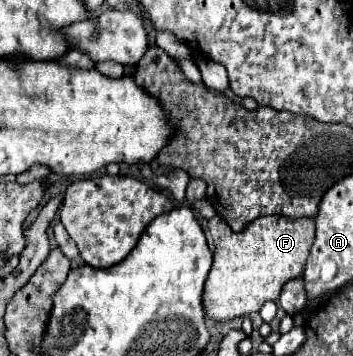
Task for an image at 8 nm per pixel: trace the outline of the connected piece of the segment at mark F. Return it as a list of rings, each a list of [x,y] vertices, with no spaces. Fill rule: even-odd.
[[[214,215],[212,219],[208,219],[208,229],[216,243],[216,251],[214,251],[214,265],[204,285],[204,309],[206,309],[208,319],[220,321],[220,323],[230,321],[234,317],[256,313],[266,301],[276,301],[284,283],[288,279],[302,275],[304,263],[306,263],[306,257],[314,239],[314,219],[310,217],[304,217],[304,219],[288,219],[284,215],[258,217],[252,223],[248,223],[244,231],[234,233],[228,227],[228,223],[224,223],[224,219]]]

